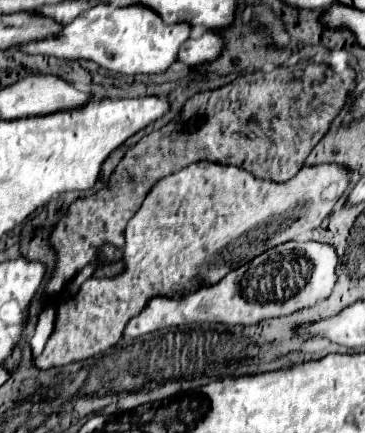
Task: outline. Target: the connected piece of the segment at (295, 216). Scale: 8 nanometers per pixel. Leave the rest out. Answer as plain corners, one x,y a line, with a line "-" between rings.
213,162
191,164
181,172
175,172
151,188
139,212
129,220
125,230
125,270
115,278
89,278
77,290
71,300
61,300
55,306
55,328
49,336
41,356
33,358
37,370
49,370
57,366
67,366
95,354
101,354
115,346
123,338
123,330
131,318
135,318
145,304
155,296
181,298
187,292
195,292
203,286
213,286
223,280
231,270
251,262
255,256
295,240
305,232
319,228
321,220
329,216
337,198
349,186
349,172
345,168
335,168
321,164
315,168
303,168
291,180
279,184
271,180
257,180
247,170
235,166
219,166

